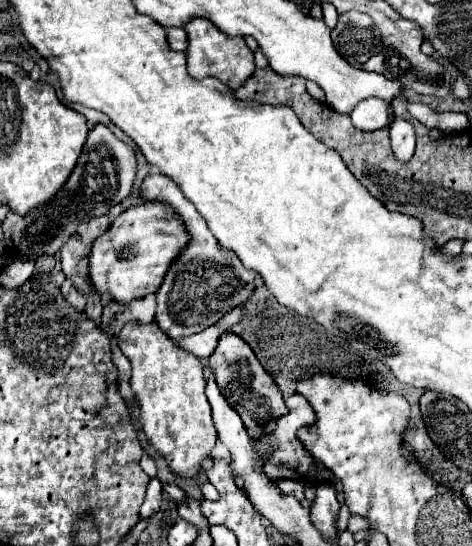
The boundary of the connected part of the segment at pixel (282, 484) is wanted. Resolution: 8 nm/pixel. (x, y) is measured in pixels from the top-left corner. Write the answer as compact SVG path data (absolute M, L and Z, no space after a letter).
M278 479L276 485L278 485L278 489L280 489L284 495L292 495L292 497L296 497L298 501L304 499L304 483L302 483L302 481L284 481L284 479Z

